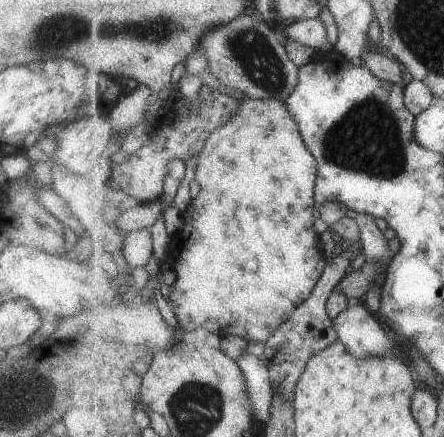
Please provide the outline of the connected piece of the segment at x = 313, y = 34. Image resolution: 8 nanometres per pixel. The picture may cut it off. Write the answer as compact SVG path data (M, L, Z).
M323 18L304 19L286 28L286 37L312 47L317 53L334 50L329 43L329 26Z

